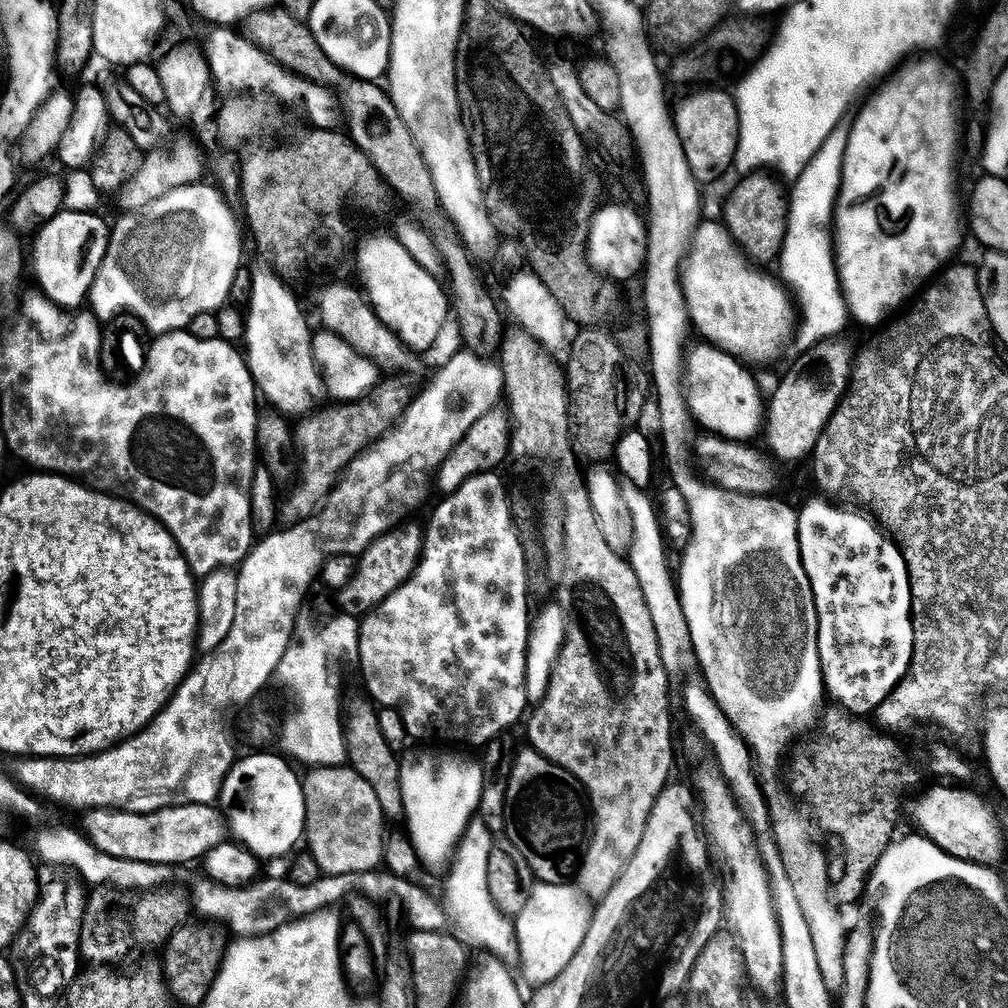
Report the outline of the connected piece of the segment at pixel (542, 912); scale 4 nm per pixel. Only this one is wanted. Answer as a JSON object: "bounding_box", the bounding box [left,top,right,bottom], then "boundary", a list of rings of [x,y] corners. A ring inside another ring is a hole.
{"bounding_box":[514,882,584,988],"boundary":[[[546,882],[538,884],[530,889],[528,902],[522,912],[515,915],[514,923],[516,929],[516,940],[518,941],[519,951],[521,952],[522,974],[529,982],[532,988],[539,988],[554,981],[562,975],[567,966],[572,962],[576,952],[581,948],[584,938],[582,925],[580,926],[578,918],[580,916],[577,904],[572,900],[561,902],[560,896],[564,895],[566,890],[562,886],[550,885]]]}

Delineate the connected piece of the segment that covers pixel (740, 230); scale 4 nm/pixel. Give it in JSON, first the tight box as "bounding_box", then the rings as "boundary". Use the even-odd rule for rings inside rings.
{"bounding_box":[723,174,789,257],"boundary":[[[766,174],[745,175],[741,184],[728,196],[728,205],[724,208],[723,219],[726,221],[728,235],[742,249],[743,255],[750,252],[764,252],[764,256],[779,257],[784,240],[788,237],[789,201],[780,193],[779,188]]]}

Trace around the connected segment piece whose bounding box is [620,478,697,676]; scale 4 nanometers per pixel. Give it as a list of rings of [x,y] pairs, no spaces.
[[[623,479],[620,488],[633,524],[633,542],[628,561],[640,581],[646,604],[648,604],[652,619],[654,619],[664,664],[672,676],[677,675],[677,672],[688,672],[692,668],[694,670],[697,667],[697,660],[691,642],[691,632],[673,571],[672,574],[670,572],[656,510],[648,496],[649,493],[645,489],[639,488],[632,480]]]

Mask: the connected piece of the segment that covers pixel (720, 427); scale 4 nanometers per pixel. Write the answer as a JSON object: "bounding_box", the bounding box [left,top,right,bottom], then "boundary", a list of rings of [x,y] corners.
{"bounding_box":[686,350,766,442],"boundary":[[[708,350],[712,352],[696,352],[686,360],[686,401],[687,411],[691,419],[697,420],[705,433],[713,437],[724,437],[727,440],[752,442],[756,435],[761,435],[762,429],[766,424],[766,400],[760,397],[760,388],[756,385],[756,380],[748,372],[716,372],[716,368],[732,368],[738,364],[737,357],[730,352],[719,350]]]}

